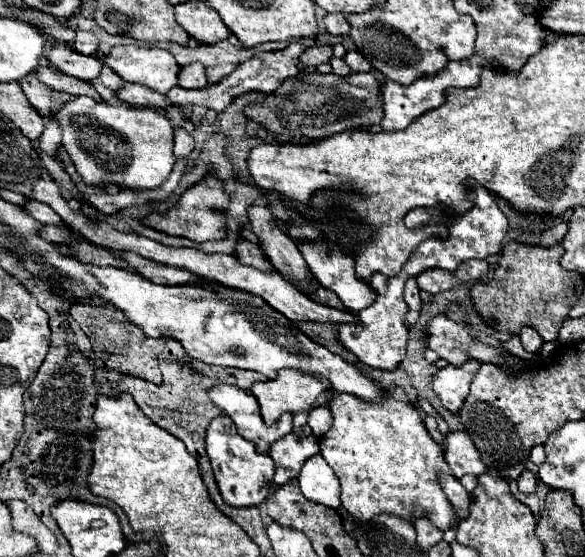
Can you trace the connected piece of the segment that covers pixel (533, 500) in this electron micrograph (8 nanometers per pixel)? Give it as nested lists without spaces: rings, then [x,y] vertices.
[[[515,480],[509,482],[509,486],[511,486],[511,494],[513,494],[519,502],[523,502],[525,506],[529,506],[533,514],[539,514],[539,508],[541,508],[541,506],[539,506],[539,496],[537,496],[535,492],[533,492],[533,494],[523,494],[523,492],[519,492]]]

